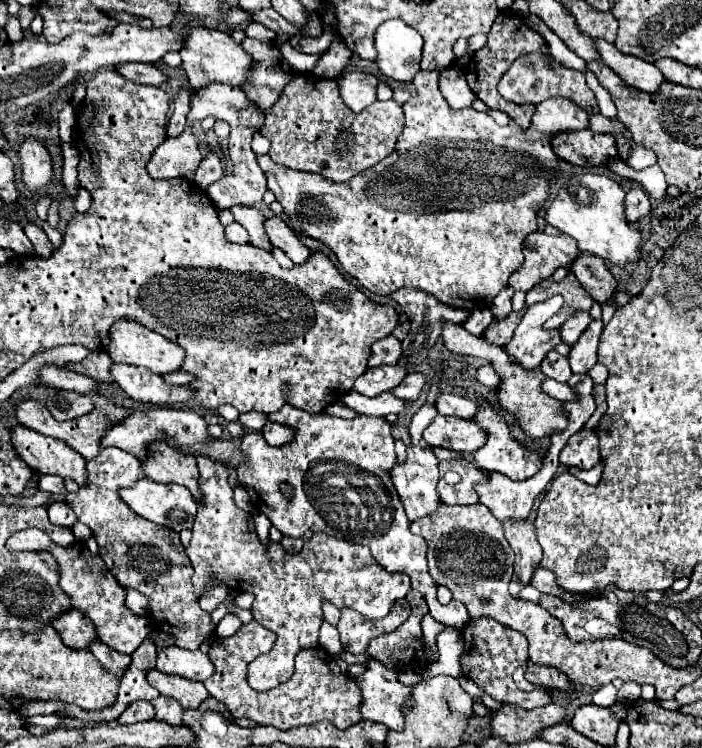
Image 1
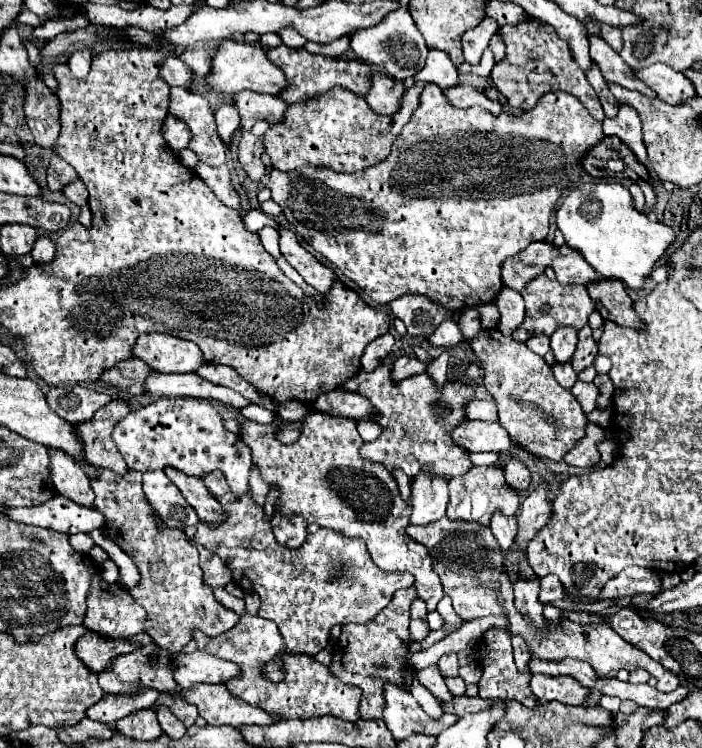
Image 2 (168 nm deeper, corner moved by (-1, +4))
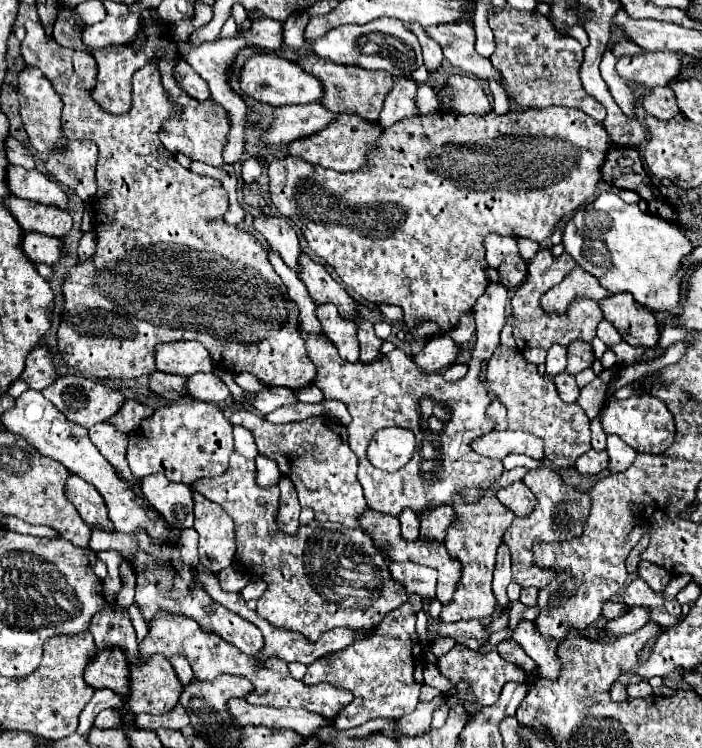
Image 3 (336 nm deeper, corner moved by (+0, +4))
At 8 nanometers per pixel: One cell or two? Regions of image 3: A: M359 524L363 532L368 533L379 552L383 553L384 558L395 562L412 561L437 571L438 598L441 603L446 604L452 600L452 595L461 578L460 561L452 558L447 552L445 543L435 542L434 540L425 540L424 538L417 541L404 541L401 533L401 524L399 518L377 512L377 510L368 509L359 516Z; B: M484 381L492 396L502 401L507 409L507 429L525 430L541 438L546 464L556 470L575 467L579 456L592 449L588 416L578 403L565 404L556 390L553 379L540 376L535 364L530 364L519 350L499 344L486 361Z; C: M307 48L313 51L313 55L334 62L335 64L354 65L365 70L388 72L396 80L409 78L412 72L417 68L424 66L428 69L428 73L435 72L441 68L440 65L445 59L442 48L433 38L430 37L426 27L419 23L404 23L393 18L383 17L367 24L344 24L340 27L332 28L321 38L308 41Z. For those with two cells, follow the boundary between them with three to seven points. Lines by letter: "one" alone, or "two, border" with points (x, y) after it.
A: one
B: one
C: two, border (407, 23), (407, 27), (418, 40), (423, 63)

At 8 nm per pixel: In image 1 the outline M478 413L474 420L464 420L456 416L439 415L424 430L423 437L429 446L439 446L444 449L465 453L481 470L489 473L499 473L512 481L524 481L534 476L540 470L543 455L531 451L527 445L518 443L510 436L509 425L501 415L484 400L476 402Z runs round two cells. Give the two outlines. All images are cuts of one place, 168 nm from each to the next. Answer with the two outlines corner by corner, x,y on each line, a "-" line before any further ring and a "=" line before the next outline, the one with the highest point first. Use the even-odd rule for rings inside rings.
479,400
476,403
478,413
474,421
484,429
487,429
488,433
488,439
484,447
479,448
479,451
473,452
471,456
471,460
475,462
476,466
481,470
485,470
488,474
499,473
512,481
528,480
528,478
538,473
543,462
543,455
537,451
531,451
527,445
520,444
512,438
509,433
512,425
509,425
501,415
494,411
490,403
484,400
=
439,415
424,430
423,437
431,447
455,450
471,457
484,447
488,433
474,420

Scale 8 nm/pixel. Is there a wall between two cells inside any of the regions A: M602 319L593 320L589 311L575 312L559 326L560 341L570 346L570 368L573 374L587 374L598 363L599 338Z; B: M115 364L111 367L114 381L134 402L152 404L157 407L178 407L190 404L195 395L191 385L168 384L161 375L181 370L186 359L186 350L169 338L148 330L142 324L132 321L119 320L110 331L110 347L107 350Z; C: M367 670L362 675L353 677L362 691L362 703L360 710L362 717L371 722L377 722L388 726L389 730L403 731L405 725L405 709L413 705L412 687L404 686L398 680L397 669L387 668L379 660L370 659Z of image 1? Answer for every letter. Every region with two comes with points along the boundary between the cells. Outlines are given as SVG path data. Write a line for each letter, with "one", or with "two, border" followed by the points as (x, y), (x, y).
A: two, border (593, 321), (581, 332), (571, 346), (571, 349)
B: two, border (115, 363), (121, 362), (145, 367), (160, 375)
C: one

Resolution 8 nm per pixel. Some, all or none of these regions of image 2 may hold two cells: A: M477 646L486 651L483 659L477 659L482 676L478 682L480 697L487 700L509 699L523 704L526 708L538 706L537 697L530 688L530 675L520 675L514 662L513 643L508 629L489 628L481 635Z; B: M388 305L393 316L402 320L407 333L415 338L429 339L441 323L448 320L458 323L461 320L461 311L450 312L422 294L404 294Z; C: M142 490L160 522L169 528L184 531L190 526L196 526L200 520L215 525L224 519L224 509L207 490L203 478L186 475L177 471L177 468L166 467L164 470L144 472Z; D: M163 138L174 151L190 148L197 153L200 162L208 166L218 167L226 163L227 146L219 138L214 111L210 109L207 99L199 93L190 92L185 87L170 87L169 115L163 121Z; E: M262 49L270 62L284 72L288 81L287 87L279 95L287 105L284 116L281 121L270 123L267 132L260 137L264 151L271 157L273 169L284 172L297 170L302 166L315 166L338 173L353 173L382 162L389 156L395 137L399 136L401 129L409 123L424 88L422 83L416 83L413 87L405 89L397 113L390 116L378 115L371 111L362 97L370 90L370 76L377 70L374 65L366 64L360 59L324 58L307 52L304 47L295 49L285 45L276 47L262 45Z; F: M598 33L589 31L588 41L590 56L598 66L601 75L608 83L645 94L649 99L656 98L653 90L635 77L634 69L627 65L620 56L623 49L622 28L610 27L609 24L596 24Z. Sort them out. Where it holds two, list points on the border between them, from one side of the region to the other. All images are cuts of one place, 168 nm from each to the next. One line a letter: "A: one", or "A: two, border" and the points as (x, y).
A: one
B: one
C: two, border (164, 470), (166, 476), (180, 491), (185, 501), (200, 519)
D: two, border (169, 115), (174, 115), (188, 127), (192, 136), (188, 147)
E: two, border (361, 96), (347, 87), (336, 85), (322, 94), (287, 105)
F: two, border (598, 32), (608, 43), (619, 53)

